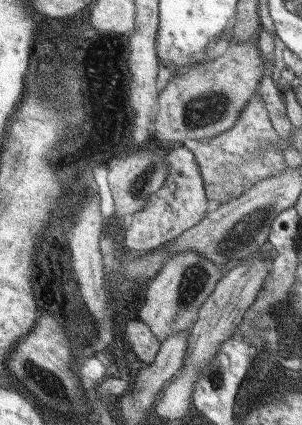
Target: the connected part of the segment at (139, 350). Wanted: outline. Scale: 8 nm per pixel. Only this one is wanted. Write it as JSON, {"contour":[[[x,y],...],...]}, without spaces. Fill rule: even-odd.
{"contour":[[[141,320],[127,321],[124,335],[140,363],[150,364],[154,360],[160,343],[145,323]]]}

